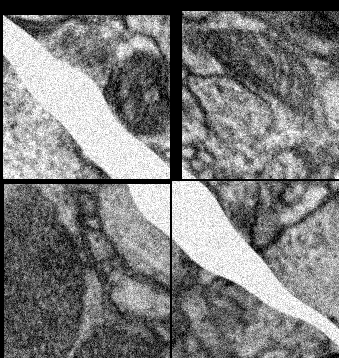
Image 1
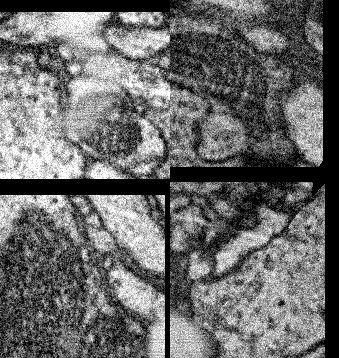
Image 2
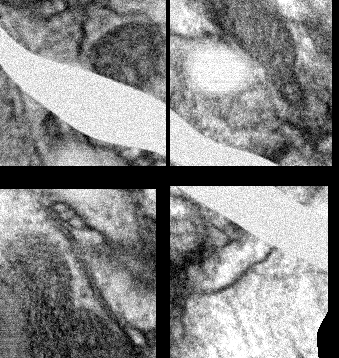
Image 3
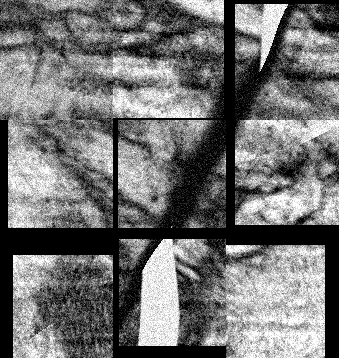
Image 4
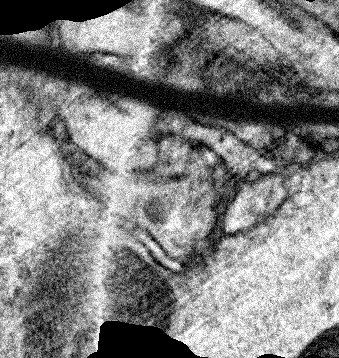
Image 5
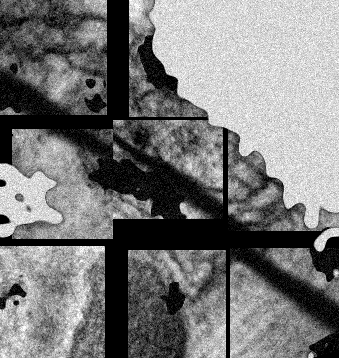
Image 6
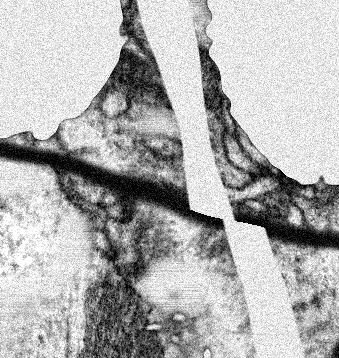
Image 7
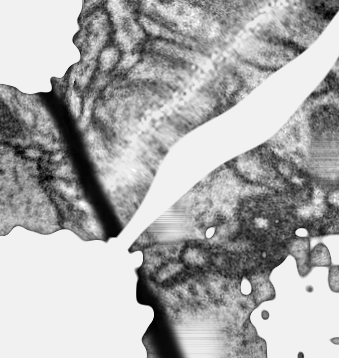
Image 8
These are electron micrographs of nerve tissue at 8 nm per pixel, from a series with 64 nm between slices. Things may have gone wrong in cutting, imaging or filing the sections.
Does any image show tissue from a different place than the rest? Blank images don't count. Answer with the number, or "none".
none

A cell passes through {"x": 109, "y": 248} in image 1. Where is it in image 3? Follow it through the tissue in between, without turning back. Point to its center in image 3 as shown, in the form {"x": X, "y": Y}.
{"x": 89, "y": 239}

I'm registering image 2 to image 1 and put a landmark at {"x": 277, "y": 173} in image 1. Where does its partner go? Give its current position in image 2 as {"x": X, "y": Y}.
{"x": 228, "y": 193}

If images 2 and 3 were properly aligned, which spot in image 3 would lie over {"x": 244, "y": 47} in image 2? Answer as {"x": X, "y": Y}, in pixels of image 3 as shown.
{"x": 277, "y": 10}

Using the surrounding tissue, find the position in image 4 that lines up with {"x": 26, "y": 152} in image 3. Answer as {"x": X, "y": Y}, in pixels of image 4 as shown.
{"x": 37, "y": 137}

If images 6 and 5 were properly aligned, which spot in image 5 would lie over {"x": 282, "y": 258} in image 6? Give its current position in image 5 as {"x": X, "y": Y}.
{"x": 302, "y": 189}

